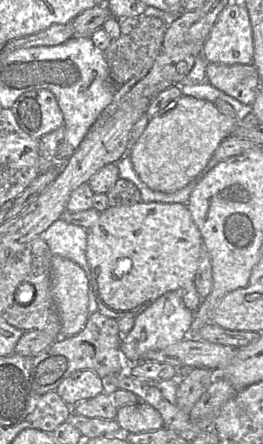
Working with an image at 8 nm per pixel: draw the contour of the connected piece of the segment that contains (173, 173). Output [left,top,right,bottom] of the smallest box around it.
[129,95,237,193]

